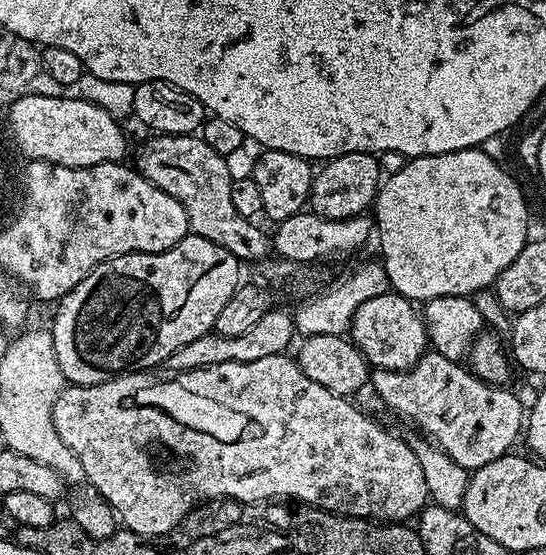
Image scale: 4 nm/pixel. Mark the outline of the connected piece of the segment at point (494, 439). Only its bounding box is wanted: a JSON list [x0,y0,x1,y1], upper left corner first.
[371,350,523,470]

